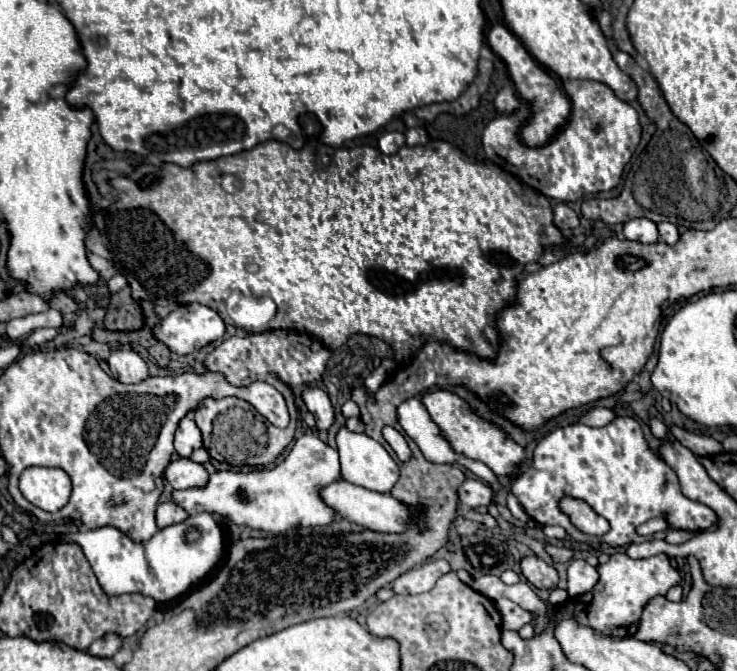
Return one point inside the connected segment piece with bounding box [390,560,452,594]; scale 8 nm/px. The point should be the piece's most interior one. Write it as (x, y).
(421, 579)

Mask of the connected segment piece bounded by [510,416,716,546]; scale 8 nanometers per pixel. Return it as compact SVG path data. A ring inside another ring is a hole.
M616 416L604 428L586 424L568 424L556 428L542 438L532 454L532 464L512 482L510 492L524 506L528 516L538 524L558 524L578 542L594 542L596 536L580 532L570 518L560 510L560 500L570 496L584 500L596 514L610 522L610 530L600 536L600 542L610 546L626 546L646 540L636 530L646 520L666 512L670 528L702 532L716 522L716 514L690 498L674 484L674 470L650 450L644 432L634 418Z

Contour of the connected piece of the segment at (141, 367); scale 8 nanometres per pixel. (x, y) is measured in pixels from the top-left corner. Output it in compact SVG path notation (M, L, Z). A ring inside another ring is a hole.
M132 350L112 352L108 358L108 366L110 366L110 374L124 384L136 384L150 376L144 358Z

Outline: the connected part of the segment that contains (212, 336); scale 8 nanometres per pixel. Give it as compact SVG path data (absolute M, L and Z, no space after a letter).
M192 302L192 304L184 304L180 308L176 308L174 312L170 312L164 320L160 320L154 328L152 328L152 336L158 338L162 344L166 344L170 348L170 352L176 354L194 354L200 348L208 346L214 340L220 340L226 332L226 324L220 318L220 314L204 304Z

